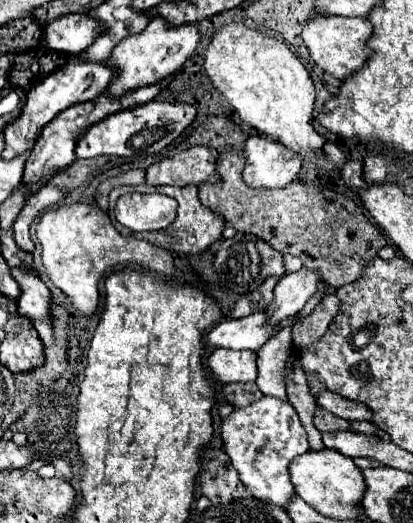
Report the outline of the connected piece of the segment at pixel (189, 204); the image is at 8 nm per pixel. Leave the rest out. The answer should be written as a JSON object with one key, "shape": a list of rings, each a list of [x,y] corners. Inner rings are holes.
{"shape":[[[159,186],[157,188],[159,194],[167,194],[171,198],[175,198],[179,202],[177,208],[177,218],[171,226],[167,226],[161,232],[143,232],[143,234],[135,234],[141,240],[147,240],[155,246],[165,248],[167,252],[179,252],[179,254],[201,254],[205,252],[211,244],[215,244],[217,240],[223,238],[223,230],[225,230],[225,220],[213,212],[209,212],[197,198],[197,186]]]}

